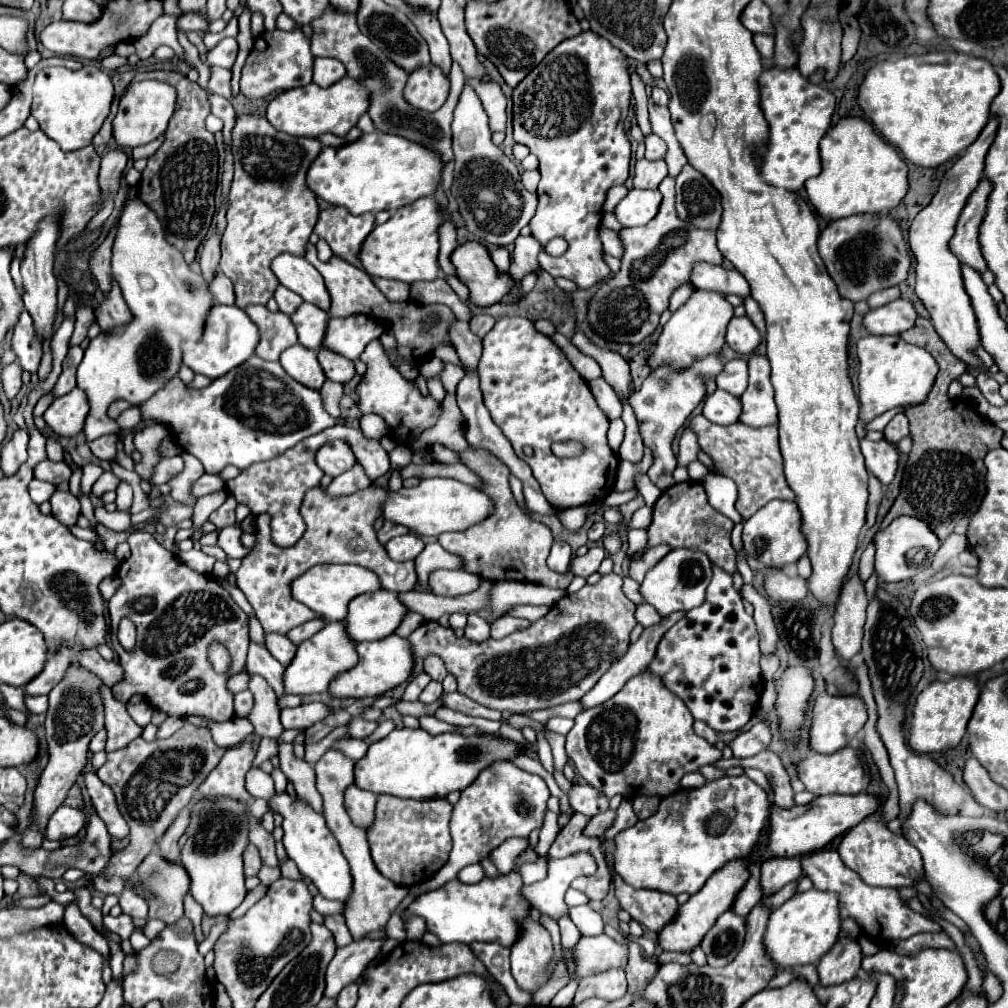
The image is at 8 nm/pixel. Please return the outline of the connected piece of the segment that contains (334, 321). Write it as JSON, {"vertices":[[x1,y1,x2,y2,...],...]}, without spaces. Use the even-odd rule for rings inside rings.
{"vertices":[[365,315,329,317,321,347,327,347,329,351,355,361,359,359,365,345,377,339,381,333,383,327,375,319,369,319]]}

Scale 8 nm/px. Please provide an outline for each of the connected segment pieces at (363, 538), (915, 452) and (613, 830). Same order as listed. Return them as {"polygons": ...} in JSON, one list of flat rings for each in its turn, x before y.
{"polygons":[[[373,485,363,491,351,495,339,495,339,497,331,497,323,487,309,489,301,503,301,515,305,519,307,531,297,541,297,545,289,549,281,549,271,543,269,537,271,517,267,513,255,517,257,541,255,547,249,551,249,555,243,557,235,577,237,577,237,587,245,593,245,597,253,605,265,633,285,635,293,627,299,627,309,619,321,619,319,613,311,611,303,603,297,603,291,597,291,581,319,563,357,563,369,567,379,575,383,587,391,591,403,593,415,587,417,581,415,563,413,561,397,563,389,559,385,547,377,541,375,531,371,527,373,521,377,519,377,503,381,503,381,499,385,499,385,489]],[[919,317,913,329,901,333,901,339,917,347,927,347,927,351,939,363,939,375,929,399,923,405,909,407,905,411,911,427,913,449,905,465,901,493,885,515,881,527,887,527,899,515,911,515,925,521,943,543,951,533,965,533,971,515,979,509,985,497,987,473,983,459,991,449,999,447,1003,431,977,411,973,399,959,401,947,395,949,383,955,379,955,375,961,375,967,365,949,351,929,319]],[[622,799,619,809,617,809,617,817,613,821,613,827,609,827,609,831,605,831,605,839,613,839,619,831,637,823,637,815,635,815,632,805,632,799]]]}

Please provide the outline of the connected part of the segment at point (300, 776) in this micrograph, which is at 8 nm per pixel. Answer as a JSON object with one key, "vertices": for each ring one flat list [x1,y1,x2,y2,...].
{"vertices":[[279,743,279,759,281,759,281,769,295,783,295,791,301,799,305,799,315,811,321,813,321,795,313,783,315,771,313,765,307,763,305,759,295,757,293,745,289,743]]}

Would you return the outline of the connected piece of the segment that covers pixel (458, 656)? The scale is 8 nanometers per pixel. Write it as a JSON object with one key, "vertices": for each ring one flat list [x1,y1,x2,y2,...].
{"vertices":[[609,573,597,585,585,585,575,595,565,595,545,617,531,627,503,639,483,643,455,637,451,627,425,621,411,633,415,645,414,676,421,673,427,655,437,655,455,675,459,693,497,711,547,709,567,701,579,701,605,671,629,649,629,633,635,627,635,605,621,591,621,577]]}

